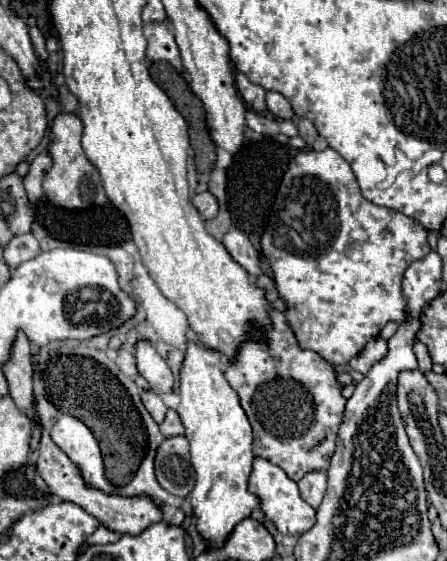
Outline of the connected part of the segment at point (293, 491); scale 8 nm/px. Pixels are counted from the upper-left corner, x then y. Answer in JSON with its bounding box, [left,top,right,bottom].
[248,458,316,534]

